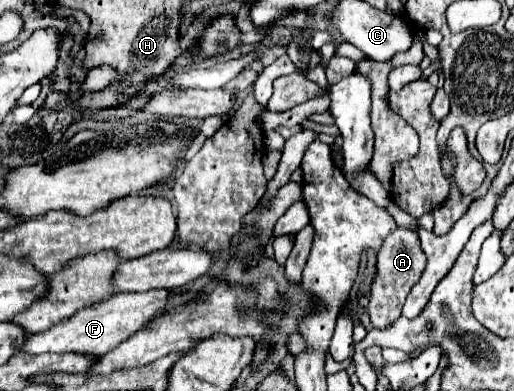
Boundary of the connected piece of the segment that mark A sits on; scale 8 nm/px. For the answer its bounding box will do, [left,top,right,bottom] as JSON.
[369,229,427,329]

